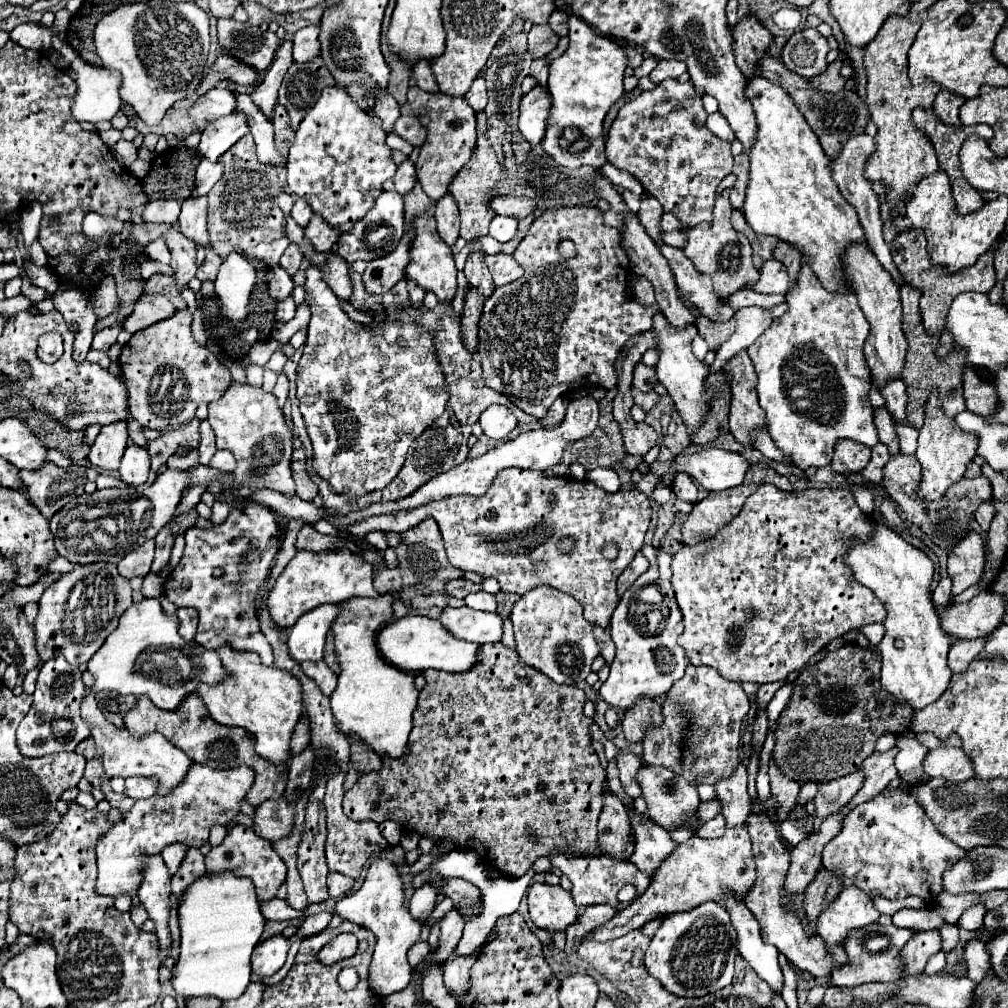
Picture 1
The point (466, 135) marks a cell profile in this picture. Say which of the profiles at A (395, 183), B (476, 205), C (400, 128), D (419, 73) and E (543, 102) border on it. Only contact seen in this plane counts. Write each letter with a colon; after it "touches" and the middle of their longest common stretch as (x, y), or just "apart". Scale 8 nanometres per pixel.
A: touches (416, 172)
B: touches (470, 155)
C: touches (424, 126)
D: touches (424, 89)
E: apart

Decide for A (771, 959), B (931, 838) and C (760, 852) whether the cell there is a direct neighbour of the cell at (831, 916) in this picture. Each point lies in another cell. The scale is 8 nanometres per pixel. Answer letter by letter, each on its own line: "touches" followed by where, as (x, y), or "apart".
A: apart
B: touches (859, 888)
C: touches (825, 941)

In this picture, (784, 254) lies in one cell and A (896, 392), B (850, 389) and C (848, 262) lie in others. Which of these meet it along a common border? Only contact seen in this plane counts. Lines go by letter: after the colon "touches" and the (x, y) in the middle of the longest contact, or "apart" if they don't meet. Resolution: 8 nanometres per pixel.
A: apart
B: touches (796, 275)
C: apart

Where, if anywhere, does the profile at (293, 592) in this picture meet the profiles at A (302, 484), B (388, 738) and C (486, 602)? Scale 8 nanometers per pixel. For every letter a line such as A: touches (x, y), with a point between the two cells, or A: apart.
A: apart
B: touches (362, 597)
C: apart

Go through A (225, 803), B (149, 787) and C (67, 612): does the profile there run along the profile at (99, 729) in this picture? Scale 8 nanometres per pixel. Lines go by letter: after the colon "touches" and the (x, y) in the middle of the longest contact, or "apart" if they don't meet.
A: touches (178, 783)
B: touches (146, 776)
C: apart

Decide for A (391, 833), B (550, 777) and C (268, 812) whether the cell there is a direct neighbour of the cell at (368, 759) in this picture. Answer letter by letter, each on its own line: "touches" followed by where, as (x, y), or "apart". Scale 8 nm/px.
A: apart
B: touches (373, 770)
C: apart

